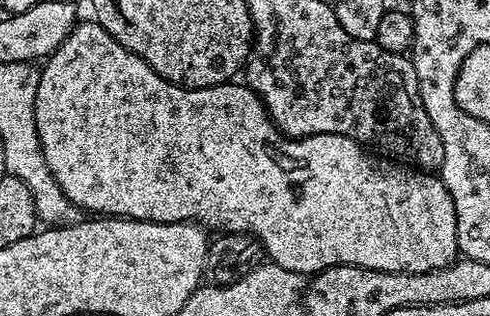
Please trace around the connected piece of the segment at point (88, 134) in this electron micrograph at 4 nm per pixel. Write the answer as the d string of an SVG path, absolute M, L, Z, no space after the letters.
M96 21L75 22L64 41L41 64L36 89L36 133L40 137L42 156L55 183L60 185L64 197L75 207L98 217L139 219L149 223L196 223L214 233L246 232L253 235L266 250L269 262L303 277L313 277L326 267L363 267L377 271L400 273L428 273L432 269L447 267L459 258L456 233L456 205L437 174L427 173L386 157L373 159L371 152L355 139L343 135L309 135L292 139L282 134L270 120L266 107L253 89L242 81L217 83L215 87L180 87L160 77L136 53L124 49Z

